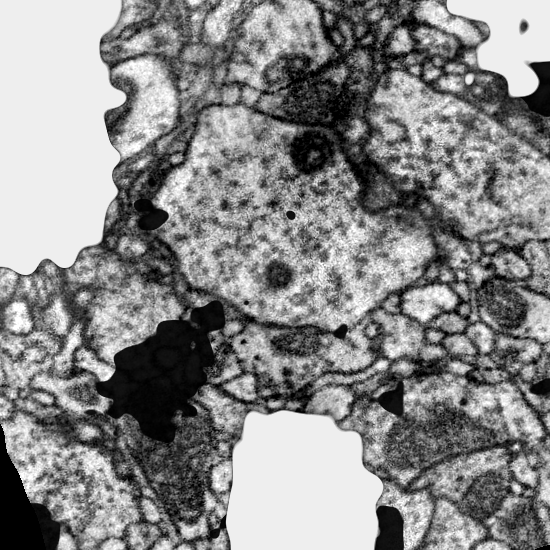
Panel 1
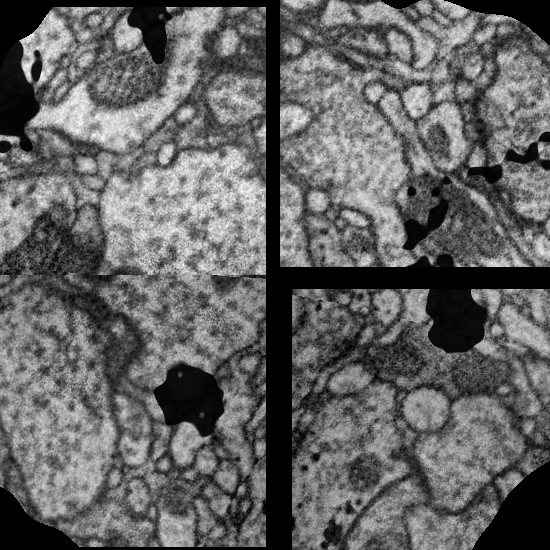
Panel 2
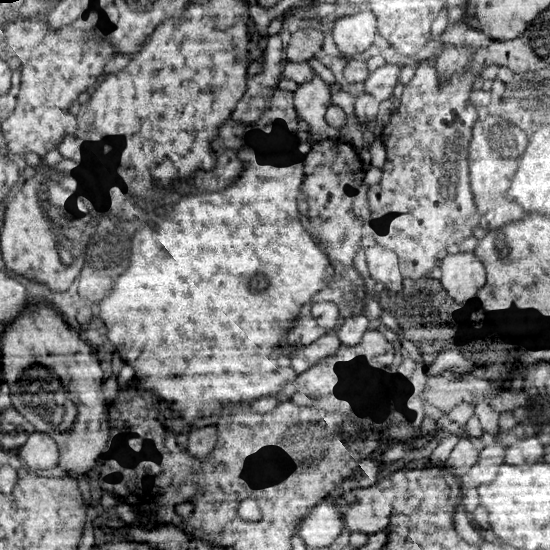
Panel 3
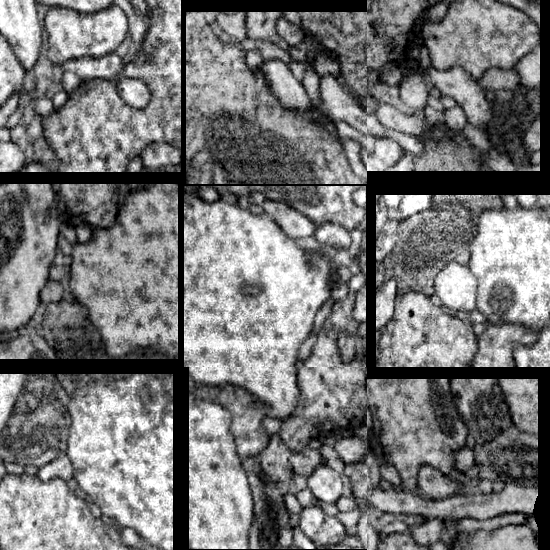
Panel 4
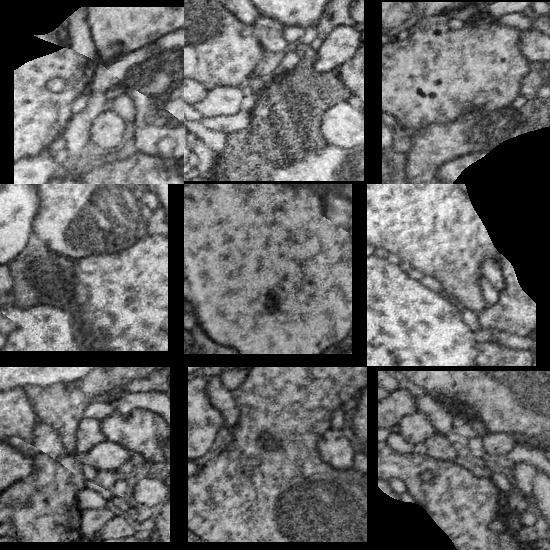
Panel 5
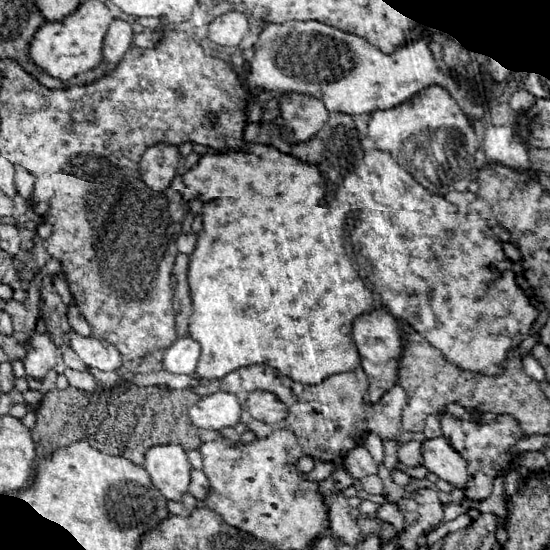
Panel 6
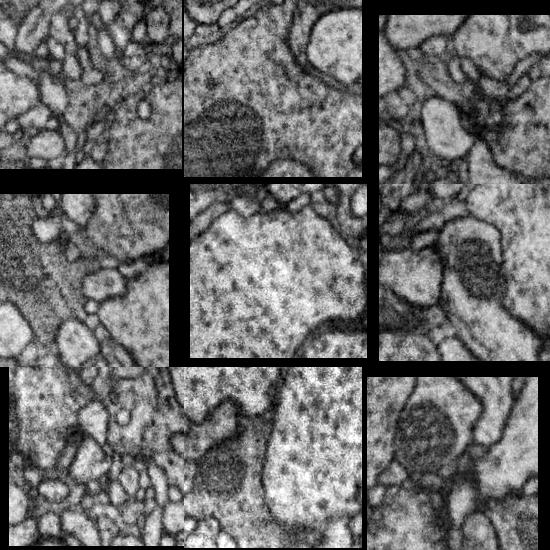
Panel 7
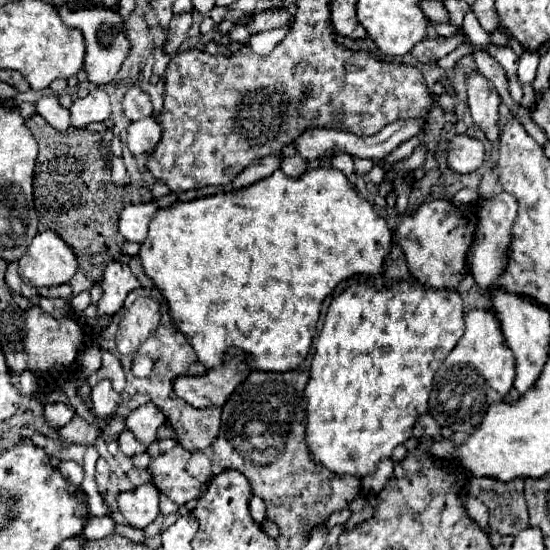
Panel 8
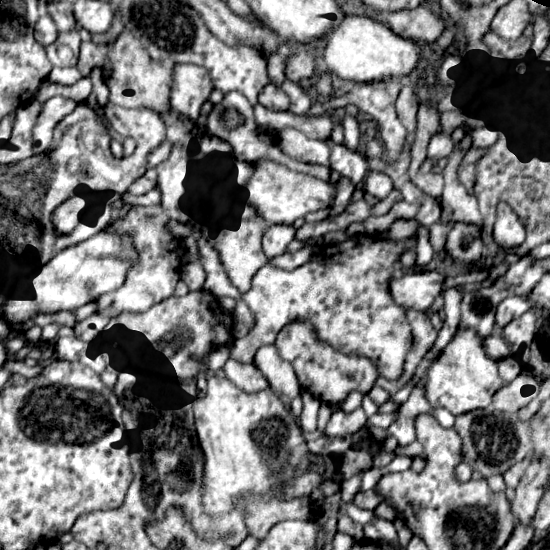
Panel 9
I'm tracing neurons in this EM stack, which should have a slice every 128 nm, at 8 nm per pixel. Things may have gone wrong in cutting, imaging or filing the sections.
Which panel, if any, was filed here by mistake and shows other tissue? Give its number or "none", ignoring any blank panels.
9

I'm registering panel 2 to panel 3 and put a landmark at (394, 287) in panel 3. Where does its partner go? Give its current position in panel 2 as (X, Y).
(374, 362)

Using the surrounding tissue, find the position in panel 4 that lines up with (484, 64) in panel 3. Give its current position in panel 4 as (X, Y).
(478, 498)

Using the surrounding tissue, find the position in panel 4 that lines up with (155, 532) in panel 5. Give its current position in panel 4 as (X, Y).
(377, 508)

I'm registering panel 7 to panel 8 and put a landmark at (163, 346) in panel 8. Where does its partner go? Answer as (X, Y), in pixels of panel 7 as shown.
(145, 393)

